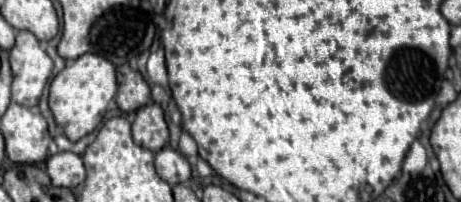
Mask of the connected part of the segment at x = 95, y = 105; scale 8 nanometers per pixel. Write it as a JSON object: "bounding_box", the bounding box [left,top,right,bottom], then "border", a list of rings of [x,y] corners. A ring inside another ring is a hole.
{"bounding_box":[49,54,117,142],"border":[[[83,54],[53,78],[49,86],[49,108],[53,110],[55,122],[63,128],[63,134],[77,142],[99,126],[107,112],[107,104],[115,98],[115,92],[117,92],[115,66],[103,56]]]}

